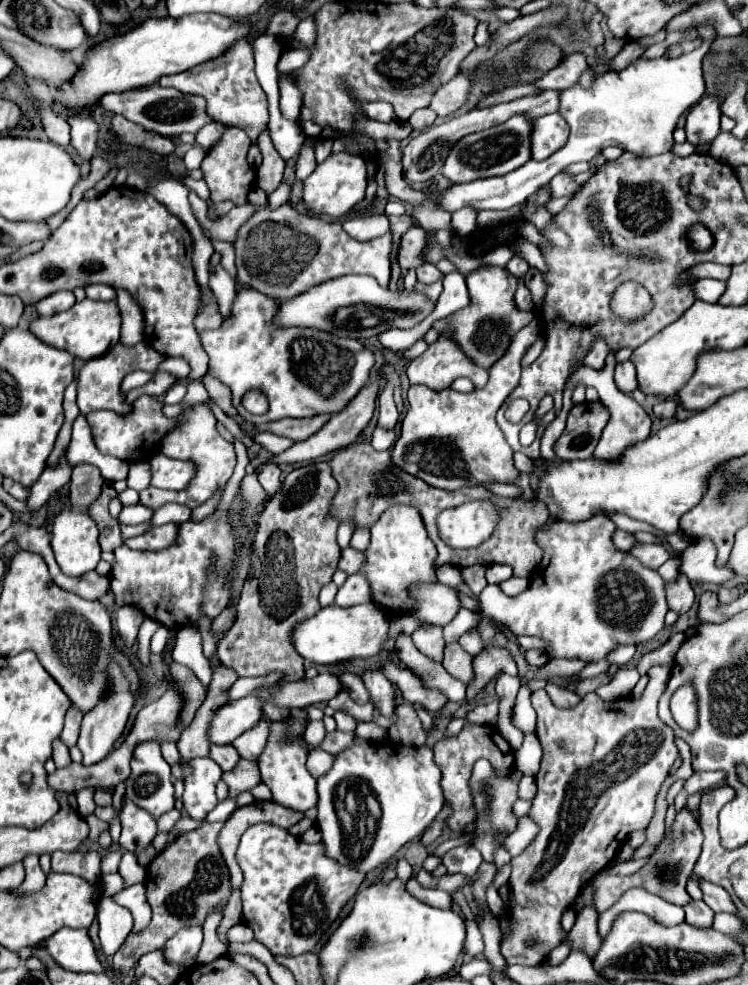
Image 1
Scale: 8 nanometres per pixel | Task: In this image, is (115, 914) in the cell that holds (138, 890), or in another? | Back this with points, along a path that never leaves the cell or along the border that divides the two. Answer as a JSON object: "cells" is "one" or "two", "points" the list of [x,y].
{"cells":"two","points":[[114,898],[114,900],[119,905],[127,907],[127,909],[129,909],[129,911],[131,912],[131,915],[133,916],[134,923],[131,934]]}

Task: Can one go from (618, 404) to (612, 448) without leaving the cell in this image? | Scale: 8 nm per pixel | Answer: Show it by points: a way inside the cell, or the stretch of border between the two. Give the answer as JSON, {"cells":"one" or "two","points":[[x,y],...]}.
{"cells":"one","points":[[616,426]]}

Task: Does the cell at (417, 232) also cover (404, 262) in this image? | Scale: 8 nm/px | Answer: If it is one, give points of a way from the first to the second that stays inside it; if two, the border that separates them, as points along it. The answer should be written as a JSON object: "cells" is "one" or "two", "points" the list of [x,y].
{"cells":"one","points":[[412,249]]}

